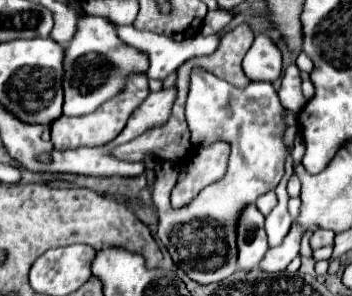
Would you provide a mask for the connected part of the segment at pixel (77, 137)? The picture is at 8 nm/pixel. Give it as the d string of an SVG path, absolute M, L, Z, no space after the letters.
M130 75L126 87L122 93L118 93L114 99L102 103L94 113L84 117L66 117L62 115L52 123L52 143L58 149L72 149L72 147L102 147L110 143L114 137L120 135L122 127L126 125L126 119L132 115L132 111L146 99L148 95L148 79L144 75Z

